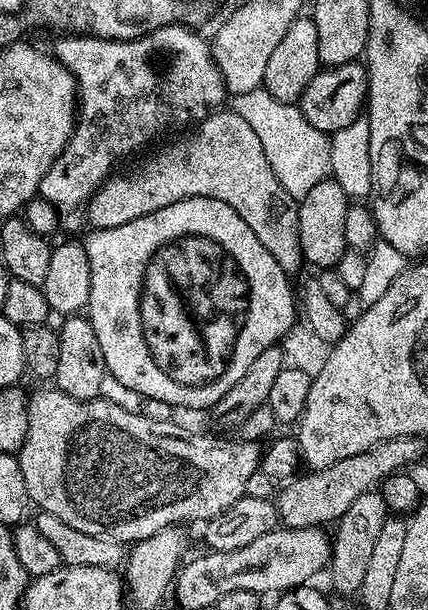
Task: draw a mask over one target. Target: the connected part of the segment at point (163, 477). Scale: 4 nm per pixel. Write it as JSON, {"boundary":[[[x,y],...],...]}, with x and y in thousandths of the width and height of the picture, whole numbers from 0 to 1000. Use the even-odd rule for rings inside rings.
{"boundary":[[[129,636],[89,641],[84,648],[65,652],[61,715],[42,739],[51,787],[61,787],[61,807],[72,828],[117,839],[117,846],[136,846],[136,852],[164,859],[164,866],[182,866],[182,872],[201,872],[201,879],[257,882],[283,892],[329,889],[336,882],[360,879],[360,872],[379,872],[379,866],[390,862],[442,859],[439,856],[474,859],[486,851],[509,846],[509,839],[528,839],[537,826],[570,815],[575,787],[584,787],[584,780],[593,780],[593,774],[607,769],[610,726],[568,721],[493,725],[486,718],[446,718],[439,711],[418,711],[407,700],[402,692],[367,692],[362,685],[343,685],[334,675],[304,675],[241,649],[210,656],[173,656],[173,649],[154,649],[154,643]]]}

